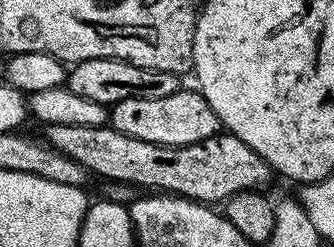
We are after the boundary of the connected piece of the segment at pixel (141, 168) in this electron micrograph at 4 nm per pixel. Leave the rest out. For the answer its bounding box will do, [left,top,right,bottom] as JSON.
[46,125,274,206]

